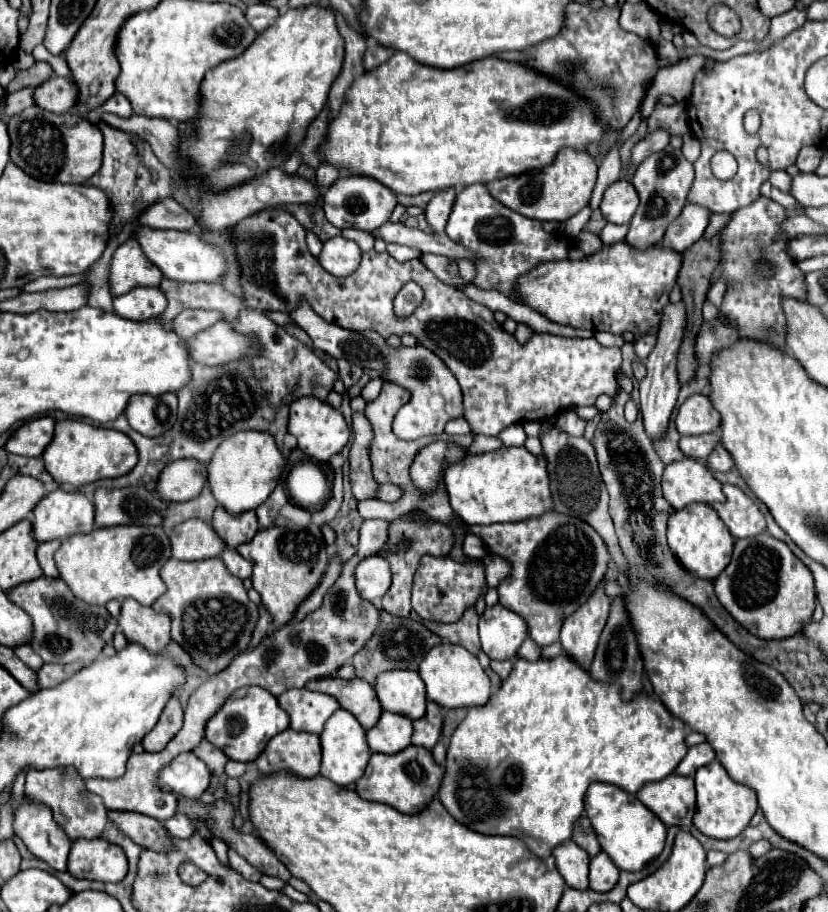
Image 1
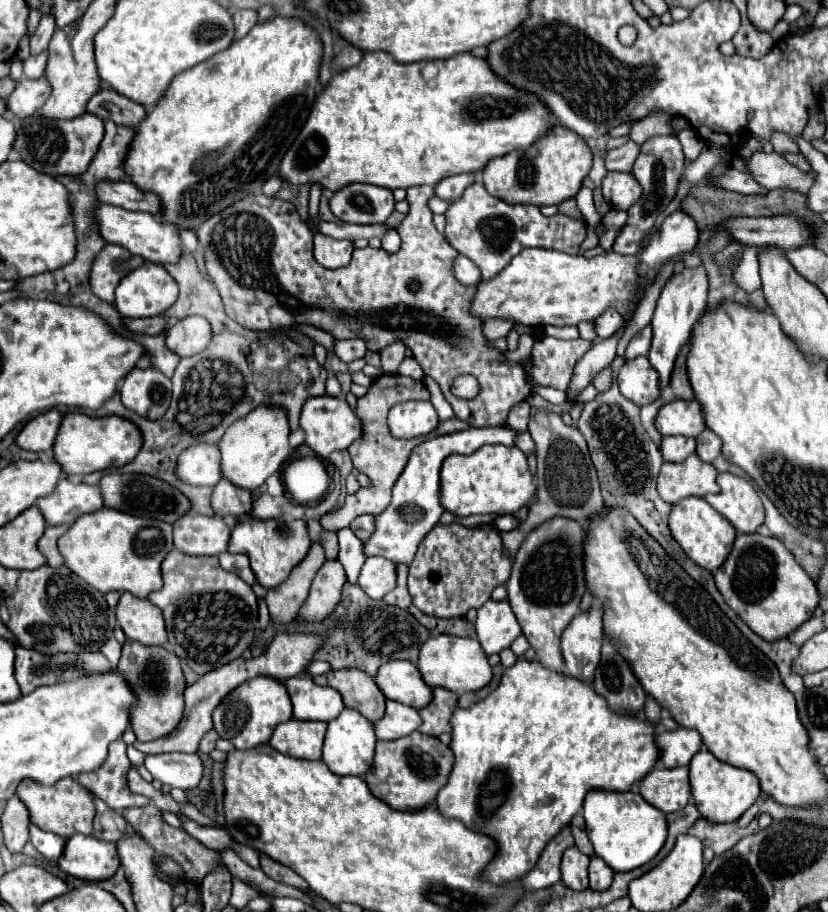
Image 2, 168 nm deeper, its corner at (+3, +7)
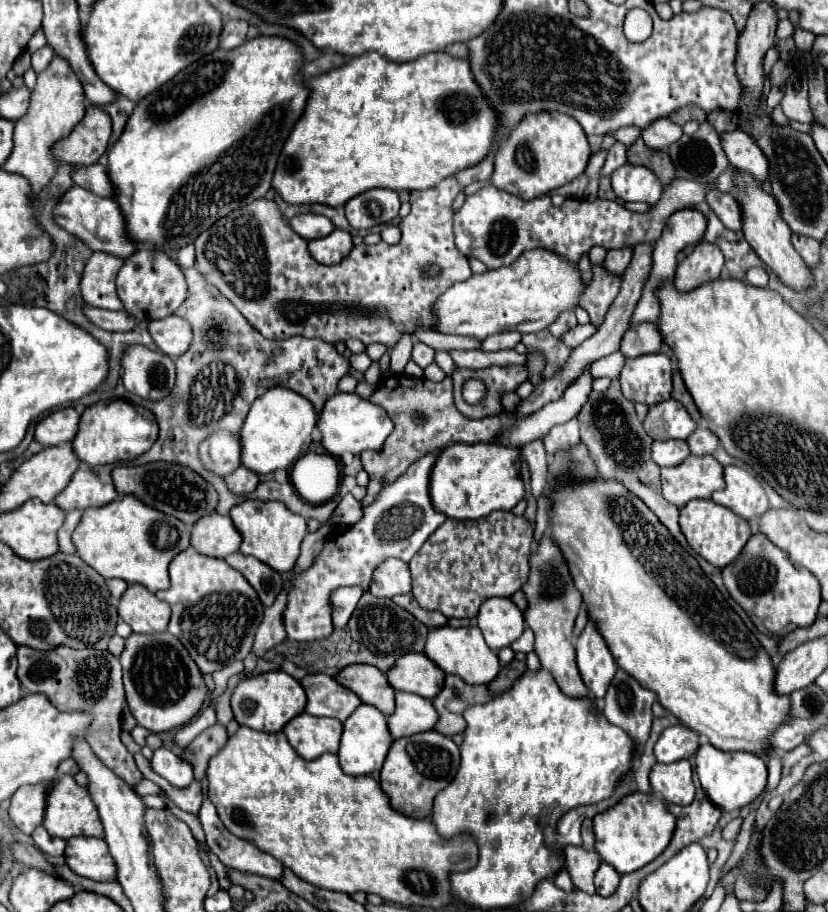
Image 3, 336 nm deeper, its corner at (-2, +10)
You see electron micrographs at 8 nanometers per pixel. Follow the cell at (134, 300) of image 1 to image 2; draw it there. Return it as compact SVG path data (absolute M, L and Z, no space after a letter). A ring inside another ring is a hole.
M144 262L142 266L128 272L124 276L124 280L120 280L120 284L116 288L114 304L116 304L118 312L126 318L148 318L148 316L164 314L176 302L176 296L178 296L176 280L172 280L172 276L166 272L166 268L162 264Z

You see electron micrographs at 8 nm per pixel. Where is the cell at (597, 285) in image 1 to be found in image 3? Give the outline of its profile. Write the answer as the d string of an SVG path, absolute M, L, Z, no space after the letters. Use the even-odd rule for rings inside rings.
M547 249L523 251L515 263L481 275L471 275L467 281L445 291L435 305L439 321L433 329L441 333L473 335L479 339L503 331L535 333L547 329L563 311L577 309L585 287L587 283L583 281L577 263Z

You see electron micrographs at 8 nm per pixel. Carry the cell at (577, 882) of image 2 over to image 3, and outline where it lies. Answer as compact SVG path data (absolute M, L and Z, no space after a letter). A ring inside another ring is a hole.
M565 847L565 867L579 891L595 893L593 875L601 865L597 851L585 851L583 847Z

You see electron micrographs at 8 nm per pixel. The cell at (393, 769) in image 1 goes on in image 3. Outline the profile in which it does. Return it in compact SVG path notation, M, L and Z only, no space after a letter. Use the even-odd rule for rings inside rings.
M425 731L393 741L385 765L381 769L379 783L381 789L387 793L393 809L415 819L425 819L431 815L435 795L453 781L457 769L459 747L451 741L451 737L445 737L437 731Z

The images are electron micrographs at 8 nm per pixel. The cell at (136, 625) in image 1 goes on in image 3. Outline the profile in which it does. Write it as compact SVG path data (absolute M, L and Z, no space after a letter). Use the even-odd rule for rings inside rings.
M129 585L121 597L119 615L135 633L161 633L167 629L171 609L143 585Z

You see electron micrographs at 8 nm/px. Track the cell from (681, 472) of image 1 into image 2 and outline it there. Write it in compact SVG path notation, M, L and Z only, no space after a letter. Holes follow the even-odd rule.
M696 454L688 456L684 462L664 462L658 476L658 494L668 504L678 504L688 496L716 494L716 468L702 462Z

